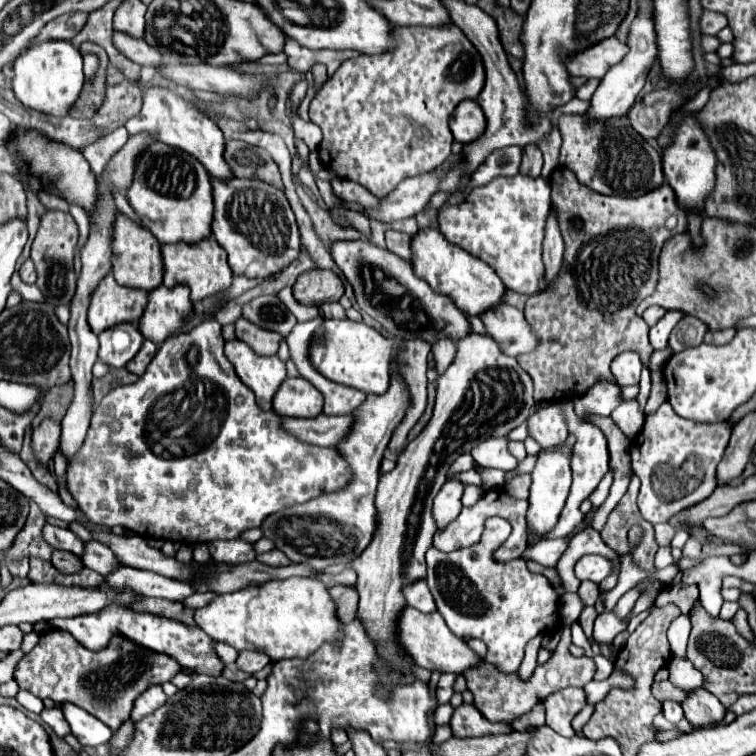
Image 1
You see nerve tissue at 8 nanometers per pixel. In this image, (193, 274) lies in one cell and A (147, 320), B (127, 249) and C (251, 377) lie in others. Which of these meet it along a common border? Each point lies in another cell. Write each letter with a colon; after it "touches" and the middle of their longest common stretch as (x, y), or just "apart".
A: touches (181, 284)
B: touches (162, 263)
C: apart

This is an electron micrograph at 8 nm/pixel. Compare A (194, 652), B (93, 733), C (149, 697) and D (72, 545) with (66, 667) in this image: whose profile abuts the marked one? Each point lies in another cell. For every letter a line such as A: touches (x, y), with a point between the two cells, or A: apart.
A: touches (109, 643)
B: touches (90, 714)
C: touches (140, 694)
D: apart

